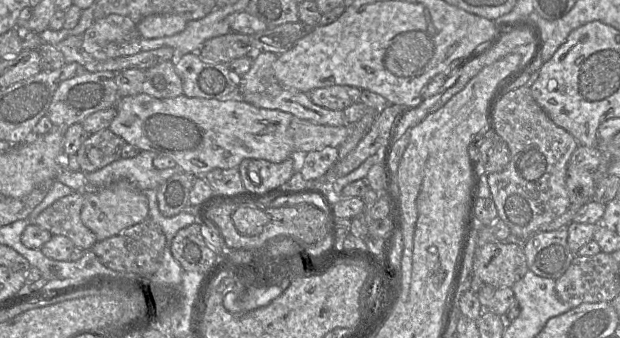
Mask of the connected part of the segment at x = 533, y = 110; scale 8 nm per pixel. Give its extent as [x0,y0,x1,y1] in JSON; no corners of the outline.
[487,86,579,242]

